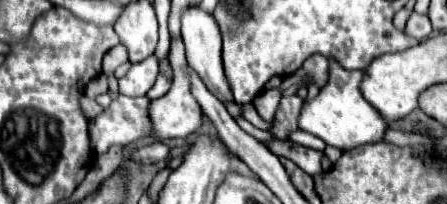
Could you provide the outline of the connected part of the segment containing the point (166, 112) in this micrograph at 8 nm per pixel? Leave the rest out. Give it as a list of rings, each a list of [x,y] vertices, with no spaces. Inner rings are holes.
[[[181,38],[171,41],[170,64],[174,68],[174,82],[172,82],[170,90],[162,98],[150,102],[150,108],[148,108],[148,116],[150,116],[150,124],[152,124],[148,138],[152,138],[152,140],[184,138],[184,136],[196,132],[202,124],[202,110],[198,108],[198,102],[194,100],[194,96],[190,96],[190,84],[186,84],[186,76],[182,76],[182,64],[186,64],[186,57]]]

